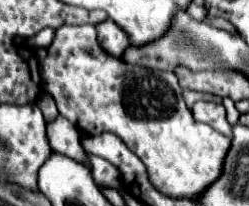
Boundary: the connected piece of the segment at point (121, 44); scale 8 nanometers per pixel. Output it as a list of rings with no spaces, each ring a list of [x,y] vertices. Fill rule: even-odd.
[[[107,19],[107,21],[103,21],[103,23],[97,25],[97,41],[111,55],[121,55],[129,47],[127,35],[111,19]]]

